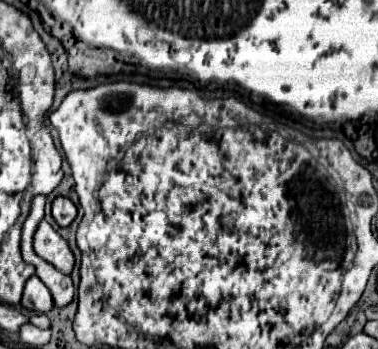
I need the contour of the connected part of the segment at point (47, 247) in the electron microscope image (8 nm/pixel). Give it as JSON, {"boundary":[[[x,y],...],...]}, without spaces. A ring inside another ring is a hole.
{"boundary":[[[47,220],[39,222],[39,228],[33,236],[33,250],[37,256],[53,264],[59,272],[69,274],[73,270],[73,254],[67,246],[67,242],[49,226]]]}

